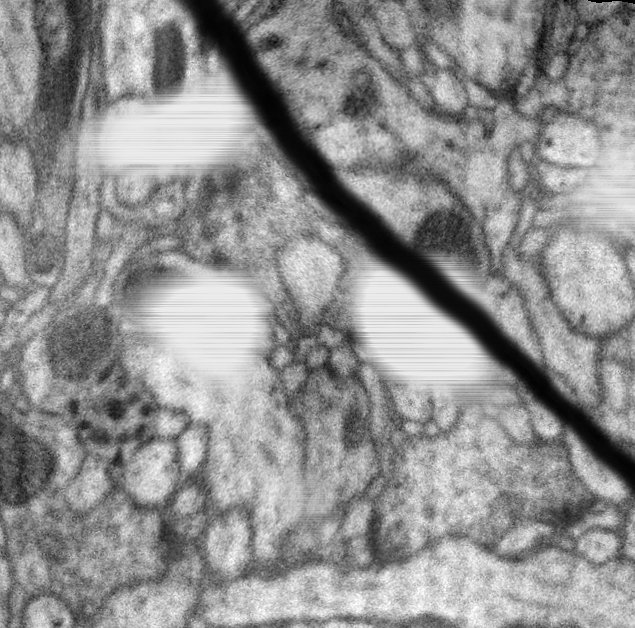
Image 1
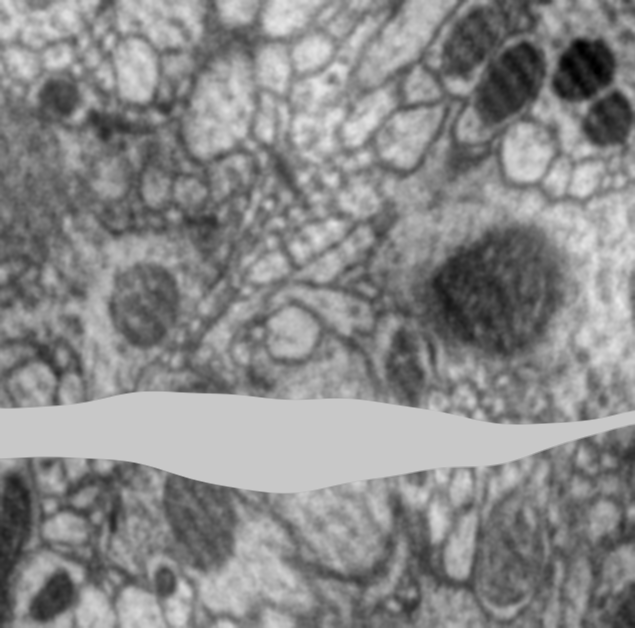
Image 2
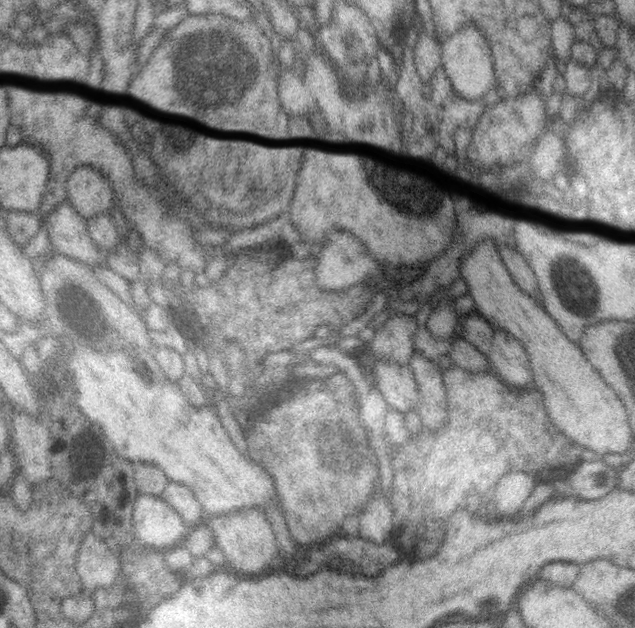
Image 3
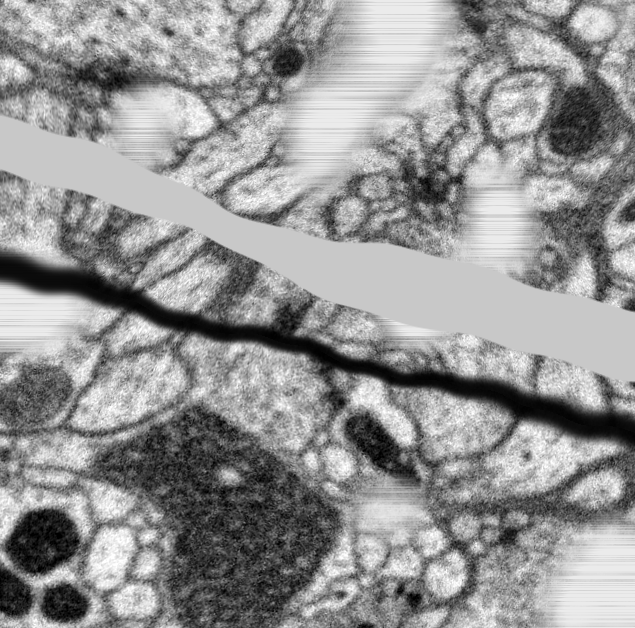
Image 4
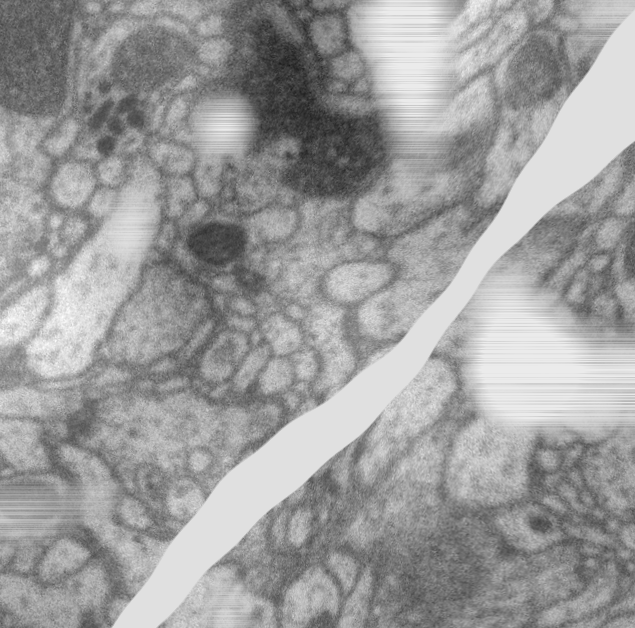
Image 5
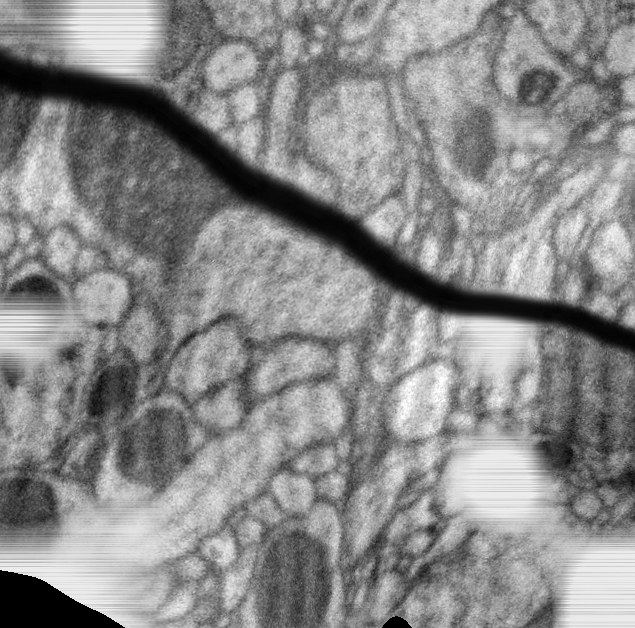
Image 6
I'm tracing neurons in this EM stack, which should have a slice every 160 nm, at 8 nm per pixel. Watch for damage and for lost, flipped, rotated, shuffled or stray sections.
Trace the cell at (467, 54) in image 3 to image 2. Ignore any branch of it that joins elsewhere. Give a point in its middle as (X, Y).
(135, 62)

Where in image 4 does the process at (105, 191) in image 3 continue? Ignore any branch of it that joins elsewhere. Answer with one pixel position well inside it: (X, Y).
(113, 501)

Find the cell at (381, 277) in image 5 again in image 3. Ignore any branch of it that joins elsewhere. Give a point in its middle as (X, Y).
(344, 266)

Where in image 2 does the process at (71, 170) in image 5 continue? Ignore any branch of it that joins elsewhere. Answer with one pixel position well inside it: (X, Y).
(457, 559)

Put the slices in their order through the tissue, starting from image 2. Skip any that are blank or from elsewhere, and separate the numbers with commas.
2, 6, 4, 5, 1, 3

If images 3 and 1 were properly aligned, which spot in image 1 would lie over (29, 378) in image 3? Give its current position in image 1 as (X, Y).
(53, 332)

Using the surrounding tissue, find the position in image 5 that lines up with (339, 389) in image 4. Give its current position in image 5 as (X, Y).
(245, 272)

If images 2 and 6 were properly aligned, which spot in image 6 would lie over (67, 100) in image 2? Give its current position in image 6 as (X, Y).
(536, 444)

